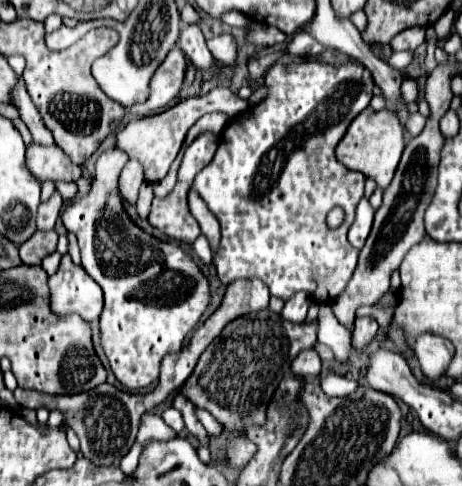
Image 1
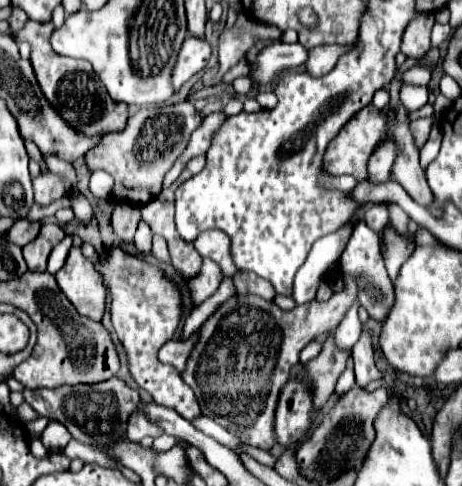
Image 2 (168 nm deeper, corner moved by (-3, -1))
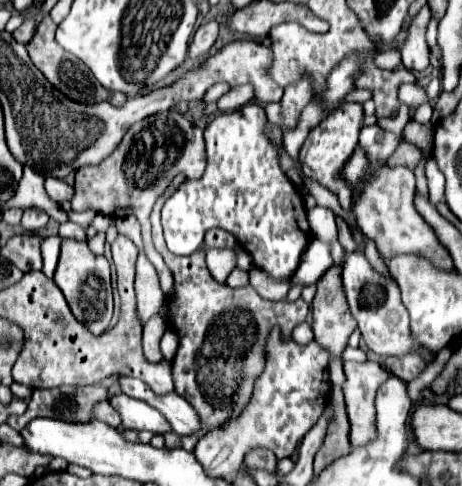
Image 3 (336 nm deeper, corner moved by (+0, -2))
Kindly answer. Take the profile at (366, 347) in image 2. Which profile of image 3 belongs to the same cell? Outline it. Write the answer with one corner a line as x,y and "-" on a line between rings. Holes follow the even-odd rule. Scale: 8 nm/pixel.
345,362
345,374
347,382
343,386
345,392
345,404
347,404
347,414
349,414
349,442
353,448
365,446
377,438
377,428
375,428
375,392
379,384
383,384
389,378
389,372
379,364
379,362

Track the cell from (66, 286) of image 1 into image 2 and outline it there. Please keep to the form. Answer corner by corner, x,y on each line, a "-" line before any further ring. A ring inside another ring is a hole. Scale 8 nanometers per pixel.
78,247
70,249
64,267
56,273
56,281
80,315
94,321
102,319
106,307
106,289
100,285
100,273
96,273
96,265
92,265
92,259
82,257

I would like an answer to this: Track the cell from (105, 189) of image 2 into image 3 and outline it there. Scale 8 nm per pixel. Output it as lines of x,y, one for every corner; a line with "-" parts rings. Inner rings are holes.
45,178
45,192
57,204
73,198
73,188
67,186
63,180
57,180
57,178

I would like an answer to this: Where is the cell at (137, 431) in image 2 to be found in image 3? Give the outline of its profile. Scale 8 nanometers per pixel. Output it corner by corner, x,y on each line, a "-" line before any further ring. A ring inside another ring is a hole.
101,400
101,402
95,404
95,408
93,408
93,418
109,424
111,428
121,428
121,422
119,422
119,418
117,418
117,412
111,408
111,404
109,404
107,400

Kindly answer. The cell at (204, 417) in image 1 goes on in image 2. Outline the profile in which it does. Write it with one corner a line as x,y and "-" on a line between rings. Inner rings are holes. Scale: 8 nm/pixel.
240,441
240,447
248,453
248,455
252,455
256,461
260,461
260,463
266,463
266,465
274,465
276,463
276,459
268,453
268,451
262,451
262,449
256,449
256,447
252,447
252,445
246,445
246,443
242,443

